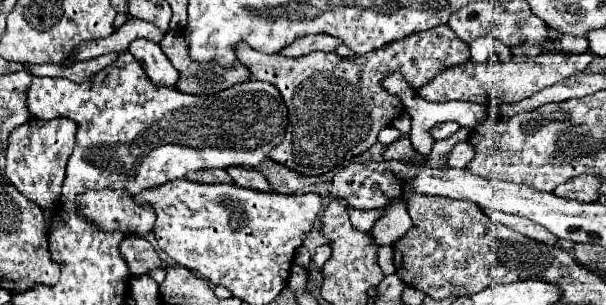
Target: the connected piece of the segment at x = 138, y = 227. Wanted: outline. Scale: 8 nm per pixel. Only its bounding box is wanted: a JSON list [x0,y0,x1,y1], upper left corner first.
[77,189,155,237]

